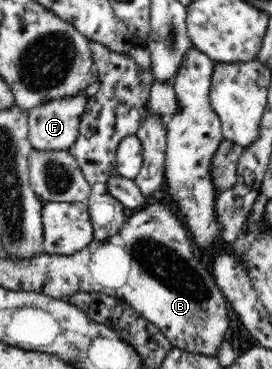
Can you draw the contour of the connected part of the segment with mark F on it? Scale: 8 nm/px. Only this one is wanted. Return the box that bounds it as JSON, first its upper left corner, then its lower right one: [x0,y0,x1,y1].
[27,93,88,150]

